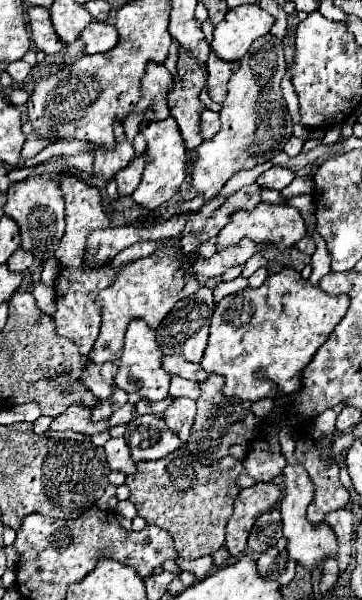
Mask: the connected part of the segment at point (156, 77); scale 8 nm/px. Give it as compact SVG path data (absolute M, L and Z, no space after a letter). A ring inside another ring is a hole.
M149 62L147 66L149 68L145 70L145 76L141 82L143 98L135 106L135 110L131 114L127 114L123 120L125 136L129 142L133 142L133 138L137 136L141 122L165 120L169 116L167 96L169 96L169 90L173 88L173 76L169 74L169 70L163 64Z

